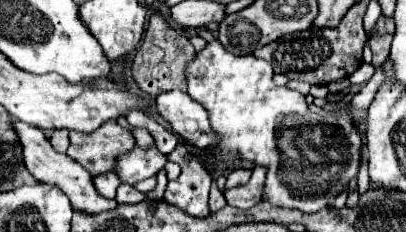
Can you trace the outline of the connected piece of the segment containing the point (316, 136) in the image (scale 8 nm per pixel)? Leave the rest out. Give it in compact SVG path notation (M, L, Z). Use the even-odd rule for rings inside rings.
M211 41L203 51L197 51L195 61L187 67L187 77L187 93L207 109L211 129L217 133L217 143L213 149L205 151L205 157L221 163L245 159L253 161L255 165L267 167L263 201L269 201L277 207L313 213L331 205L331 201L349 185L349 181L357 177L361 165L361 151L365 147L365 135L357 129L357 121L351 115L351 103L339 107L335 111L337 115L315 115L307 109L305 95L287 87L277 87L271 81L271 63L253 55L237 57L225 51L219 41Z

